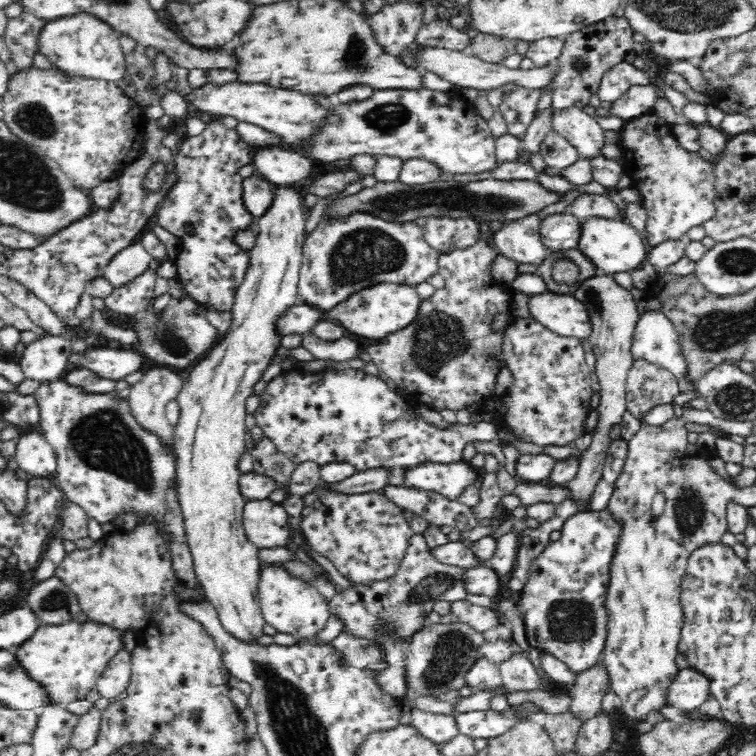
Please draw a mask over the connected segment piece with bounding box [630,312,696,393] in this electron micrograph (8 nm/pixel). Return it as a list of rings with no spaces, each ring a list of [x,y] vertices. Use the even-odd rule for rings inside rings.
[[[645,312],[637,322],[630,346],[632,359],[646,360],[676,375],[682,393],[695,392],[696,384],[683,376],[683,358],[676,329],[662,313]]]

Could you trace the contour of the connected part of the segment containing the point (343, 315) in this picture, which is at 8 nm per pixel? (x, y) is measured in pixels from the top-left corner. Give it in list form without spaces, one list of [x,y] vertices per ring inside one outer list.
[[[383,282],[351,294],[332,310],[326,311],[326,318],[338,320],[349,336],[356,334],[362,338],[378,340],[405,329],[411,322],[414,322],[418,316],[421,302],[415,287]]]

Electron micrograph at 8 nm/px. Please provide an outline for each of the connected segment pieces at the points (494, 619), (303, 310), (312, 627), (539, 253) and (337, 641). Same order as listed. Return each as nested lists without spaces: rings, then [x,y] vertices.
[[[468,600],[452,602],[451,612],[457,616],[457,620],[472,627],[476,632],[483,634],[490,628],[496,628],[503,622],[500,614],[492,608],[474,606]]]
[[[306,303],[286,308],[274,322],[276,335],[290,336],[290,334],[304,334],[311,331],[320,321],[320,311]]]
[[[276,564],[261,567],[258,585],[259,606],[264,622],[276,628],[277,632],[292,634],[297,640],[306,640],[316,636],[331,617],[329,602],[310,583],[300,580],[284,571]]]
[[[536,212],[506,222],[493,234],[494,251],[517,264],[542,264],[548,249],[540,241],[538,224],[540,221]]]
[[[340,633],[329,644],[340,653],[340,661],[347,667],[376,671],[388,665],[382,659],[382,649],[372,641]]]

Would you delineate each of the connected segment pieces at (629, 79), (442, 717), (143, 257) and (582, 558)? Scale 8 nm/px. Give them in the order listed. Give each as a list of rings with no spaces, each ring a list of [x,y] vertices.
[[[623,61],[604,73],[597,94],[601,101],[612,103],[622,98],[628,92],[628,88],[648,86],[648,84],[650,84],[650,78],[644,70]]]
[[[416,708],[410,711],[410,725],[434,744],[441,745],[458,734],[454,715],[428,713]]]
[[[137,241],[115,254],[102,276],[115,289],[146,272],[153,260],[153,256]]]
[[[606,509],[601,511],[578,511],[564,522],[562,537],[550,541],[548,546],[532,561],[528,582],[520,598],[520,612],[525,618],[525,631],[529,644],[541,651],[553,654],[566,663],[572,672],[582,672],[602,659],[607,641],[607,583],[610,560],[614,556],[615,539],[619,526]]]

